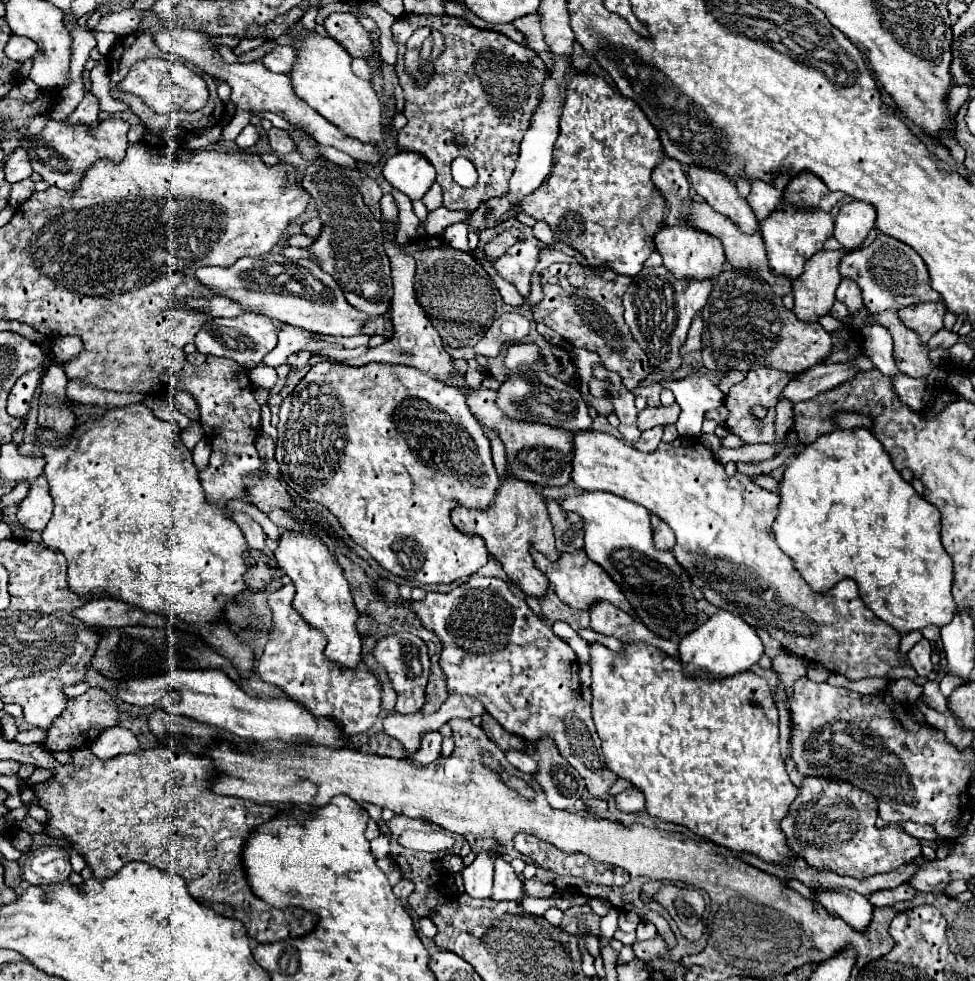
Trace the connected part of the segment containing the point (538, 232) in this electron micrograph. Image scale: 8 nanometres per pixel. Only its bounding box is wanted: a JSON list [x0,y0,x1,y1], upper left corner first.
[534,220,554,244]

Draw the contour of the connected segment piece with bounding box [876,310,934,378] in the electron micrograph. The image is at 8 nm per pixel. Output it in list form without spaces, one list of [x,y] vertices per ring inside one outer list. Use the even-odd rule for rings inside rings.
[[[888,310],[884,314],[878,314],[876,320],[886,326],[894,338],[894,360],[898,364],[898,370],[912,378],[928,376],[934,368],[932,360],[928,358],[930,348],[920,342],[920,336],[914,330],[904,326],[898,312]]]

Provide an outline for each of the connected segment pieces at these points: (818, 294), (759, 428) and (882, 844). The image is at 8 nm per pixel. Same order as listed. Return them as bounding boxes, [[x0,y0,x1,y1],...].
[[794,248,844,322],[724,368,790,444],[782,778,922,880]]

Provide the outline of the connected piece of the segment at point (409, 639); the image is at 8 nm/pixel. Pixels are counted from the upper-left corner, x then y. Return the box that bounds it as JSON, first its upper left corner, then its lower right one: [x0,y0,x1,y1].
[374,634,430,714]

